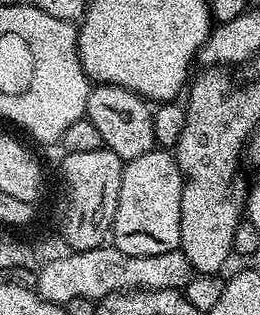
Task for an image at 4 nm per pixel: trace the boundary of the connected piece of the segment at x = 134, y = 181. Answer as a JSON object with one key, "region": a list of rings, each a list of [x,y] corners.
{"region":[[[155,148],[125,163],[112,227],[112,245],[129,257],[157,256],[179,249],[181,199],[182,173],[178,159],[169,149]]]}

